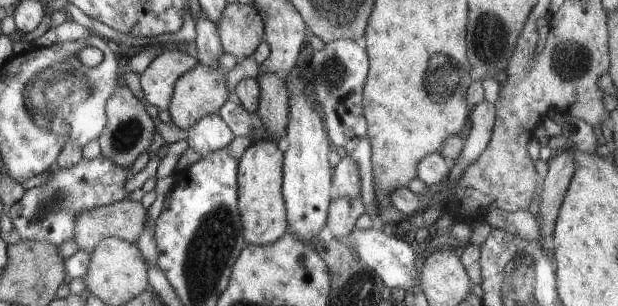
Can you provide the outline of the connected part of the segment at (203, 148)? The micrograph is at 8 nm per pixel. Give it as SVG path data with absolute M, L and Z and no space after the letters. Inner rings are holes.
M212 113L199 118L186 131L185 141L188 148L203 157L209 152L226 147L234 137L224 121L216 113Z

